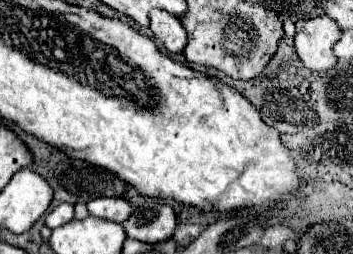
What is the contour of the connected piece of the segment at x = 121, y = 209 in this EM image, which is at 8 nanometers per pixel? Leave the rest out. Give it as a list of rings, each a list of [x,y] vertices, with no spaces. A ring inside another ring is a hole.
[[[98,197],[88,203],[88,211],[92,217],[124,223],[126,217],[130,217],[132,213],[132,205],[122,197]]]

